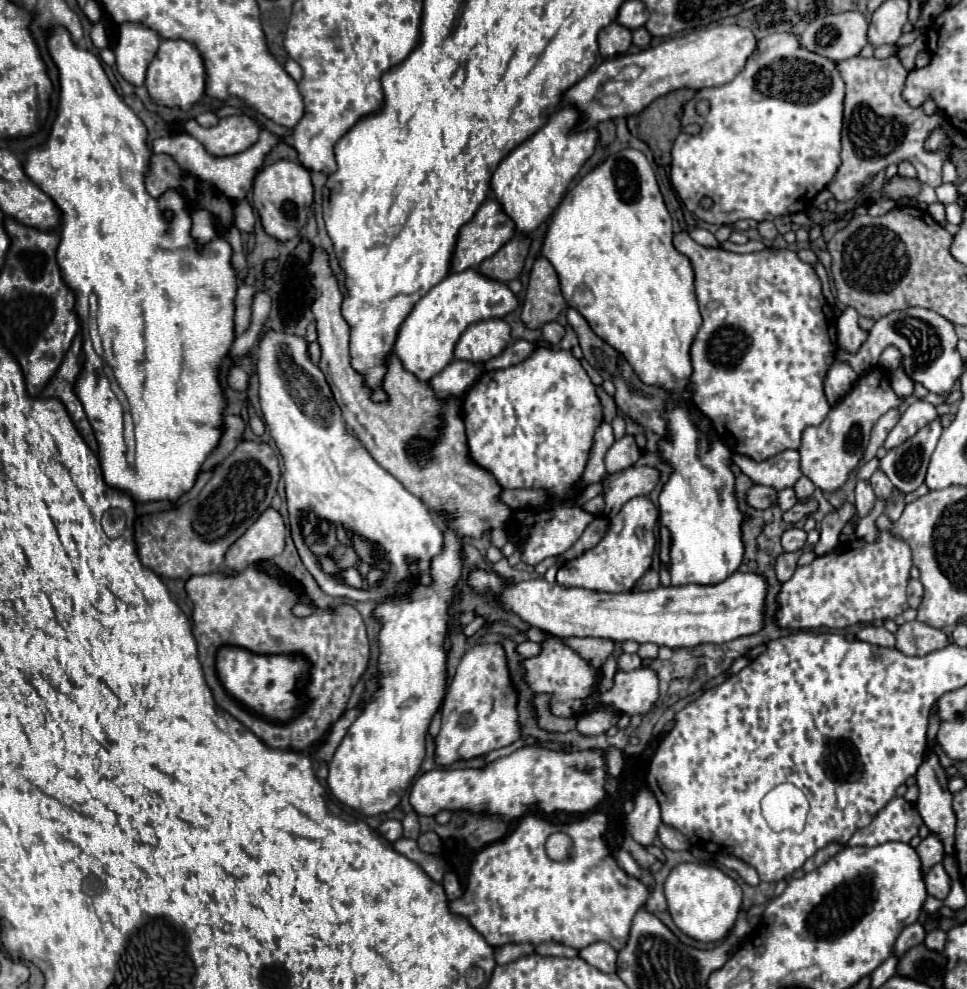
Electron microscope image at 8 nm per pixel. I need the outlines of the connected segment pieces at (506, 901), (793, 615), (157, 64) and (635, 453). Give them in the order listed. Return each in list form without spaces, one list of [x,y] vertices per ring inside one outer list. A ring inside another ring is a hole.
[[[535,813],[523,815],[515,831],[512,831],[503,841],[491,843],[476,854],[471,865],[469,881],[465,895],[451,901],[451,911],[469,919],[469,923],[487,939],[491,947],[499,947],[505,943],[545,943],[555,941],[575,949],[583,949],[591,943],[605,941],[615,951],[621,951],[627,943],[631,919],[637,909],[647,901],[647,887],[627,875],[617,861],[613,859],[603,833],[607,827],[607,817],[603,813],[593,813],[583,821],[573,821],[571,825],[551,825]],[[563,831],[571,837],[573,849],[565,861],[551,861],[545,853],[545,841],[551,833]]]
[[[881,531],[877,543],[855,539],[841,543],[835,551],[817,557],[805,567],[797,567],[795,575],[783,583],[777,597],[781,609],[777,623],[789,629],[843,629],[859,623],[895,619],[907,605],[907,581],[911,569],[911,549],[891,533]]]
[[[163,39],[155,59],[147,69],[145,87],[149,91],[151,101],[161,107],[169,107],[169,109],[177,107],[181,111],[191,109],[205,91],[205,65],[203,65],[201,53],[187,41]]]
[[[625,435],[623,439],[615,441],[613,447],[607,451],[605,465],[607,471],[621,471],[635,465],[637,459],[639,459],[639,449],[635,445],[635,439],[633,435]]]

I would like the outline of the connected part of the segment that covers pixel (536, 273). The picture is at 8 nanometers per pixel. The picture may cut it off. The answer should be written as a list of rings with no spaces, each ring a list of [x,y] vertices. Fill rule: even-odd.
[[[539,257],[533,263],[529,277],[527,297],[521,313],[523,323],[531,329],[541,329],[545,323],[555,321],[557,315],[565,309],[565,305],[567,303],[561,295],[557,271],[545,257]]]

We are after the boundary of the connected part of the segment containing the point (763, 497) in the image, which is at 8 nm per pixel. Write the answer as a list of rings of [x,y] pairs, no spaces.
[[[753,485],[747,495],[747,503],[755,509],[769,509],[777,503],[777,491],[773,487],[765,485]]]

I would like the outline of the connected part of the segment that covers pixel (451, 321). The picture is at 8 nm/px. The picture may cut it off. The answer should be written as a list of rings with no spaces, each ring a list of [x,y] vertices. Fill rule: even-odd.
[[[475,267],[451,273],[439,285],[435,285],[425,297],[421,297],[421,301],[413,307],[413,311],[401,325],[395,343],[395,353],[401,353],[401,363],[407,371],[415,373],[421,381],[429,381],[453,359],[457,339],[473,321],[505,317],[515,307],[517,297],[507,287],[507,283],[489,279]]]

